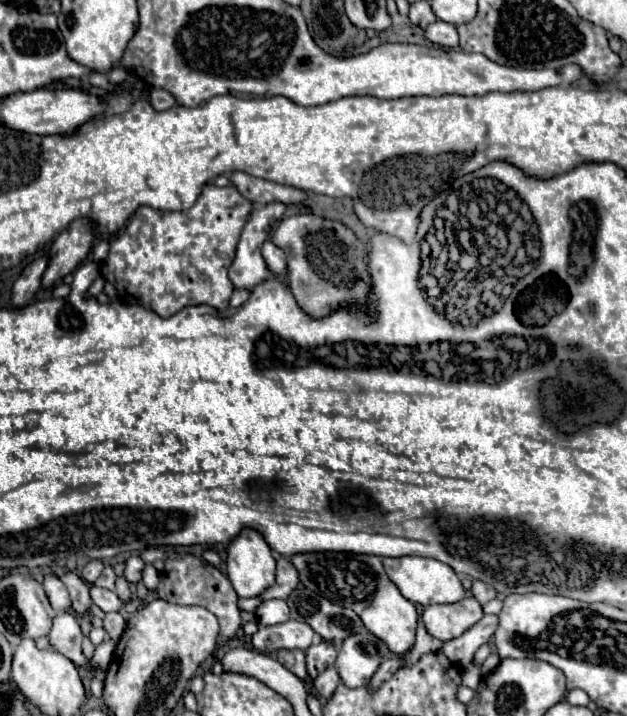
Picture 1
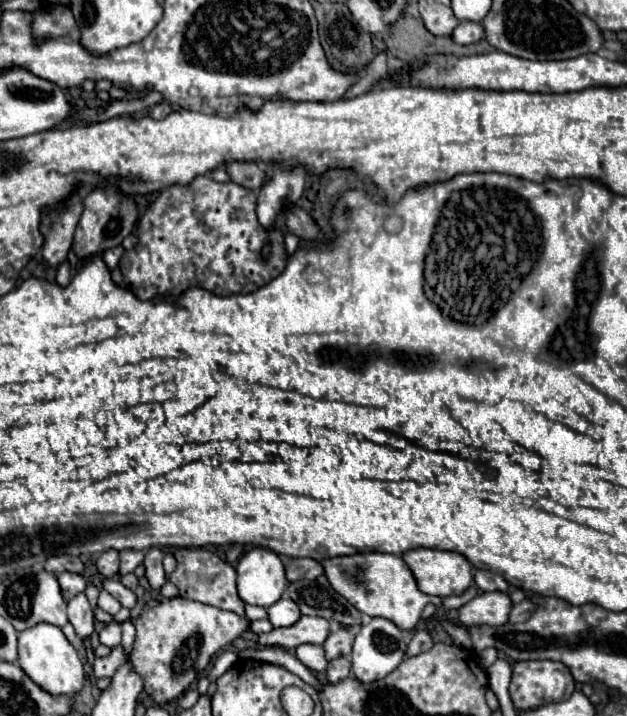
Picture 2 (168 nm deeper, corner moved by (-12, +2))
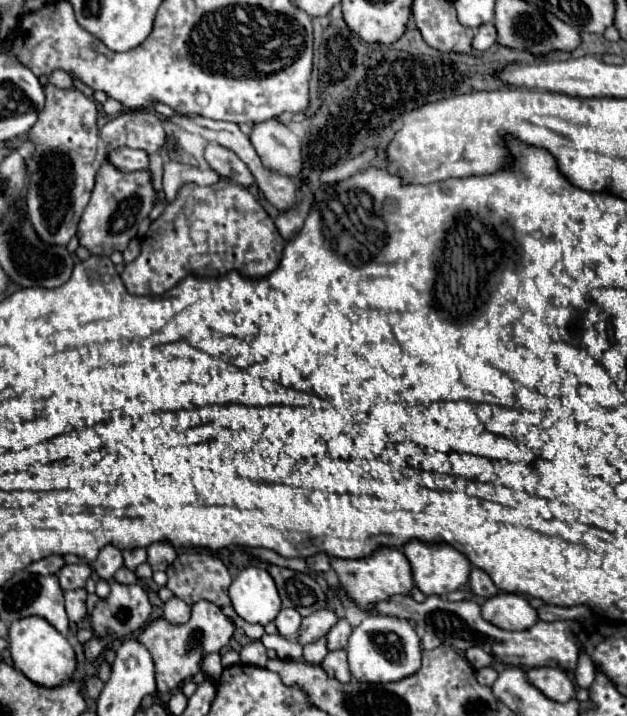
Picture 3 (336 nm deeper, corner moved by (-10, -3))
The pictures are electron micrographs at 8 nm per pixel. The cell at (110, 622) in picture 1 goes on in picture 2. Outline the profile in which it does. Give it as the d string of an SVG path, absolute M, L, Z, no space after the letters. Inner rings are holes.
M104 588L100 590L100 596L98 596L98 606L104 610L104 612L108 612L108 614L118 614L118 610L122 608L120 606L120 602L110 594L110 592L106 592Z

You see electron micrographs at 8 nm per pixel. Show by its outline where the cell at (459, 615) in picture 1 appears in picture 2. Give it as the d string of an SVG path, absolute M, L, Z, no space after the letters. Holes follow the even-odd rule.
M486 592L460 608L460 622L466 626L472 626L472 622L476 622L476 626L502 626L508 622L510 610L512 600L508 592Z

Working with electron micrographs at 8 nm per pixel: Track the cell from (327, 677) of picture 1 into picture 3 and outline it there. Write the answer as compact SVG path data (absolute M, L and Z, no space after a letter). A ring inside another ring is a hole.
M330 651L322 665L320 665L328 675L334 675L334 679L338 679L340 683L348 683L350 681L350 669L348 669L348 659L346 659L346 651Z

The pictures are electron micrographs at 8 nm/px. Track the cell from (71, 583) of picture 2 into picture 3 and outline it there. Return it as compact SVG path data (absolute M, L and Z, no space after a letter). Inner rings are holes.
M78 563L78 565L64 565L60 571L58 571L58 581L60 581L60 587L64 591L70 591L70 589L78 589L78 587L84 587L86 579L90 577L90 567L84 565L84 563Z

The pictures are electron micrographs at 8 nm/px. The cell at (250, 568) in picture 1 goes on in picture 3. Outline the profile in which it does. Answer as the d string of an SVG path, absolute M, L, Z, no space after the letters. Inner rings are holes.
M246 567L230 585L234 611L248 623L266 625L276 619L282 601L272 575L262 567Z

